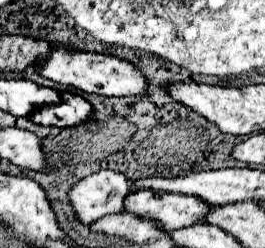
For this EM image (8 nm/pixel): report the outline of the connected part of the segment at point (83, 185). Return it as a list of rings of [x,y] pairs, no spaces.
[[[99,171],[83,177],[69,189],[69,205],[75,217],[89,225],[109,213],[121,213],[121,203],[129,195],[129,179],[123,173]]]

